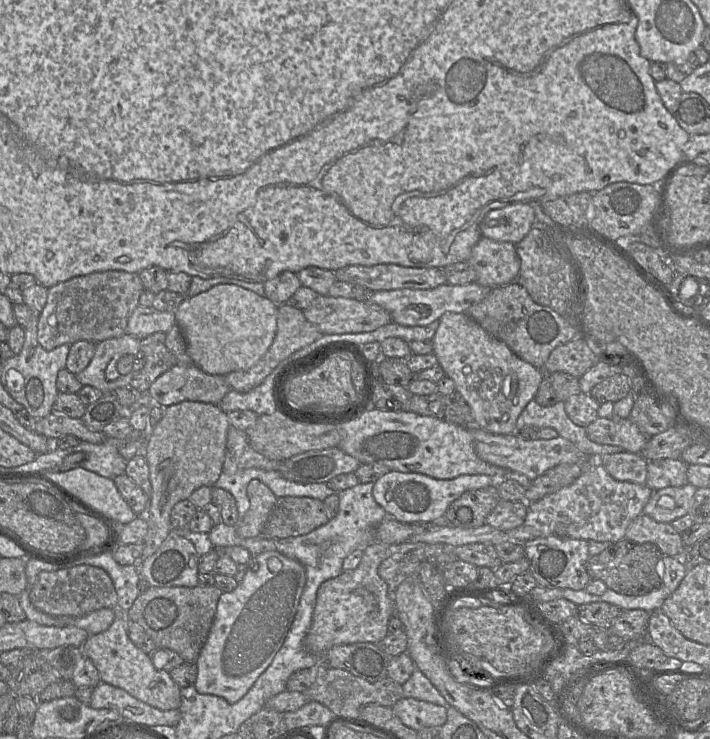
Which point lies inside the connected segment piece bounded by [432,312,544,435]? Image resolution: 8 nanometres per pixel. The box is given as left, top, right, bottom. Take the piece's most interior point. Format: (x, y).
(497, 385)

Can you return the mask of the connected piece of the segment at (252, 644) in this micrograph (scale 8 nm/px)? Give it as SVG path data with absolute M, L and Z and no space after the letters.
M277 551L251 558L236 589L222 593L219 598L212 627L196 660L198 675L194 686L198 693L216 695L231 704L246 695L282 647L297 613L306 579L305 567L299 561Z

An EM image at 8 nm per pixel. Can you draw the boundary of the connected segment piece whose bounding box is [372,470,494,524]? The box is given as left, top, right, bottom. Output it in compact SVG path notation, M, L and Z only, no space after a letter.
M391 470L374 483L372 494L386 513L401 523L431 523L442 520L448 506L464 492L486 488L493 484L494 481L490 476L482 474L460 475L454 479L440 480L421 473Z

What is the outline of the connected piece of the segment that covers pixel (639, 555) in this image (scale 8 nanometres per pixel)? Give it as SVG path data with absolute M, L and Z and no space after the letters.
M622 539L604 549L601 553L589 557L586 571L592 580L601 580L607 588L628 596L641 596L662 585L660 565L663 555L653 543L636 543Z

